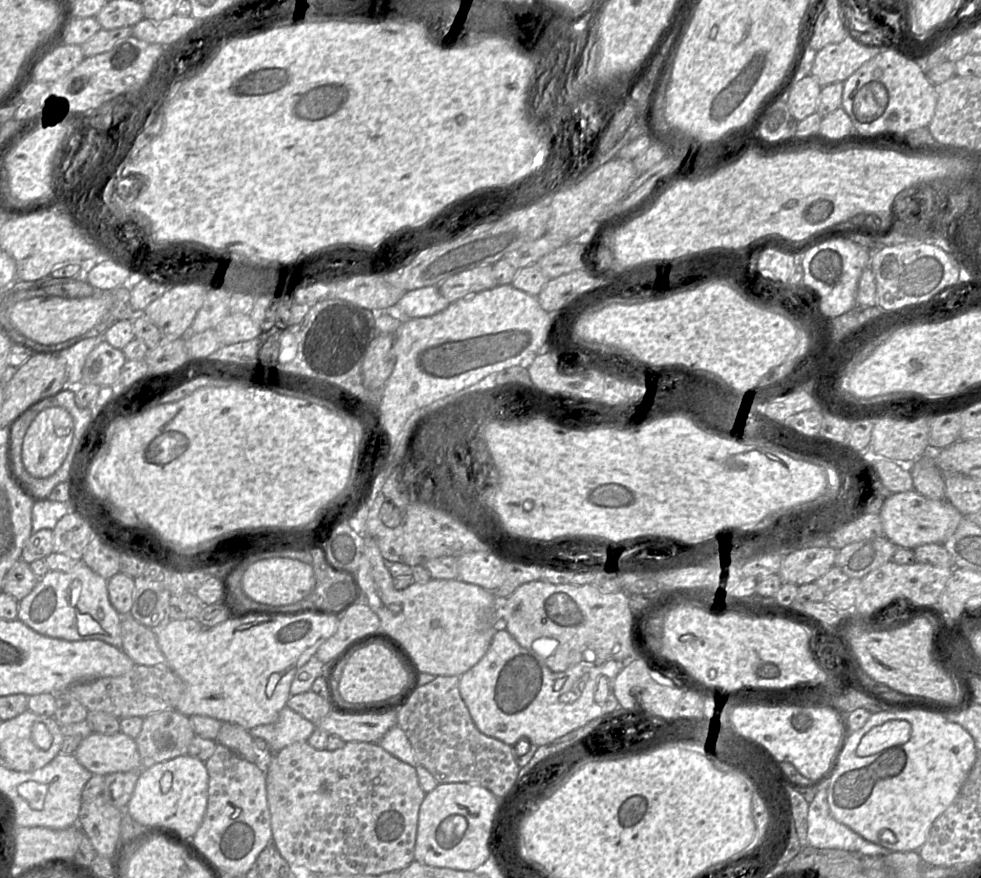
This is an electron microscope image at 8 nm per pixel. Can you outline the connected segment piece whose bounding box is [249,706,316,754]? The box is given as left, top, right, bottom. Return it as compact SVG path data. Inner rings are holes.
M285 706L275 722L256 726L249 733L253 738L264 739L273 754L293 743L306 742L315 728L315 724Z

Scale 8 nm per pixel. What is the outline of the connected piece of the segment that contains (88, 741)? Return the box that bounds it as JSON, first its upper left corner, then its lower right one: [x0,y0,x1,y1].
[74,733,141,776]

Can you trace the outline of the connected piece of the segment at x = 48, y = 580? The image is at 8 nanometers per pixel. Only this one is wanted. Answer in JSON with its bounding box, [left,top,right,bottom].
[17,560,122,647]

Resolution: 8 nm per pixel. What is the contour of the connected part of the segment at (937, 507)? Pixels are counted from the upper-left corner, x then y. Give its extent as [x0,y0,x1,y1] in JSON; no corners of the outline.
[880,490,964,550]

